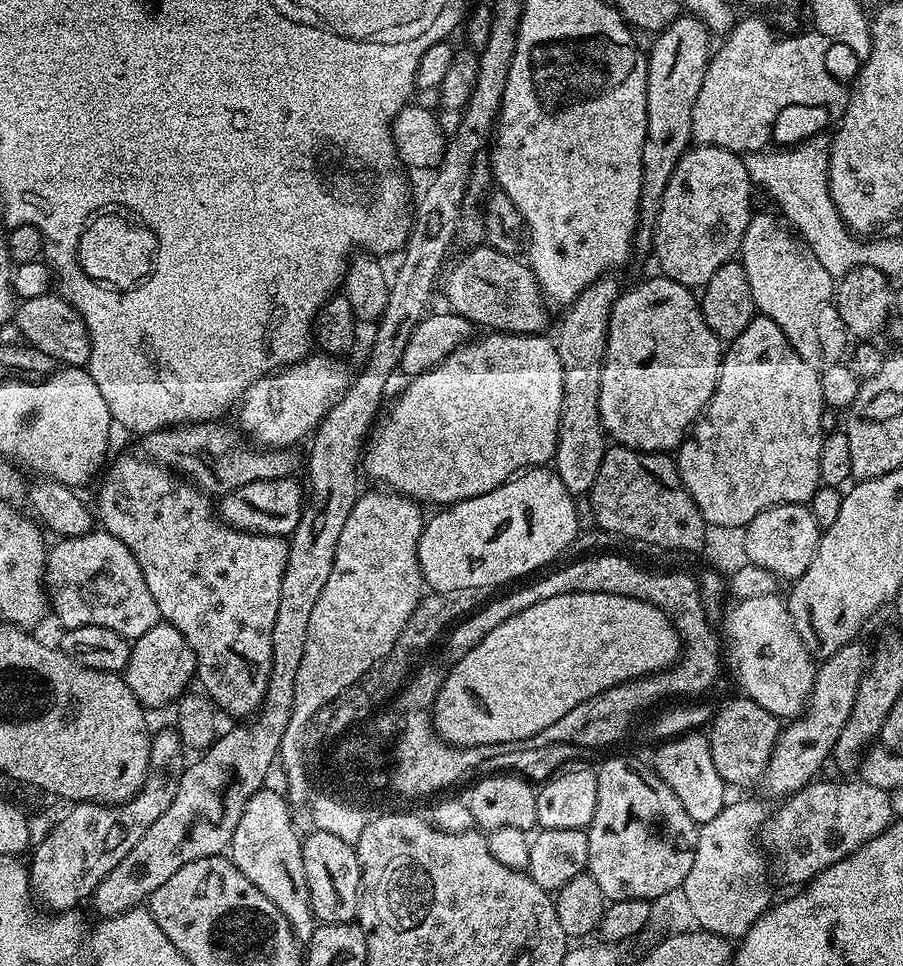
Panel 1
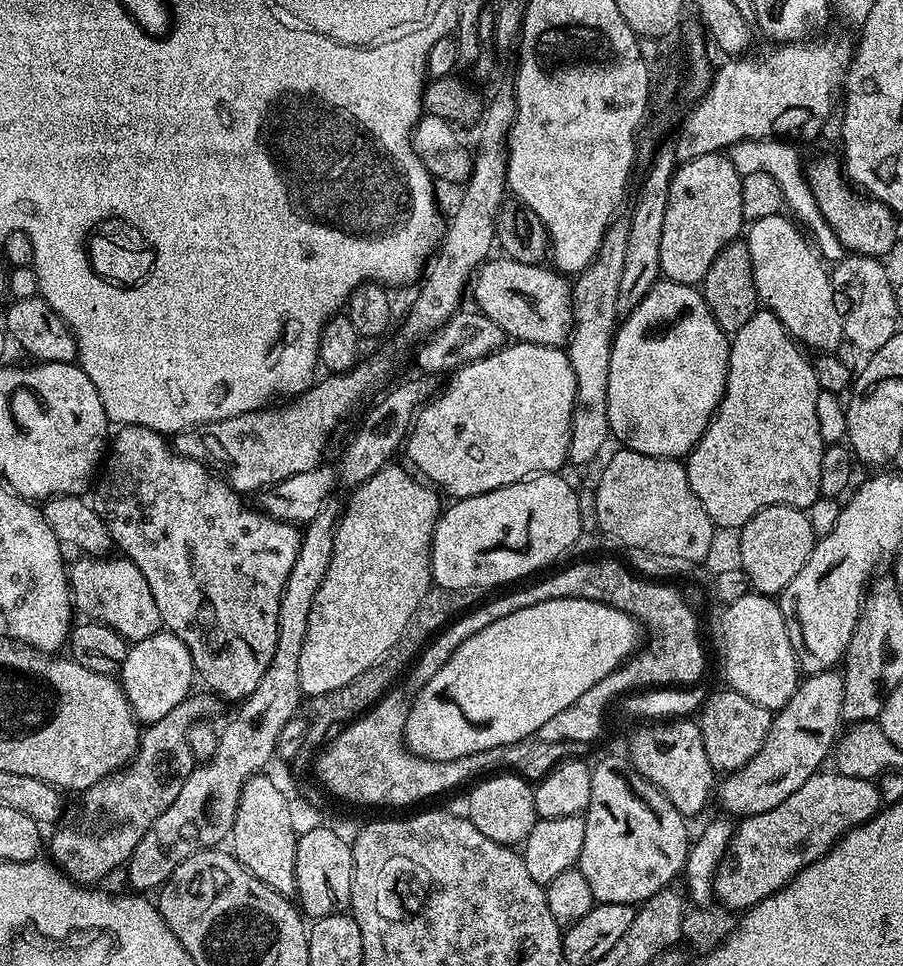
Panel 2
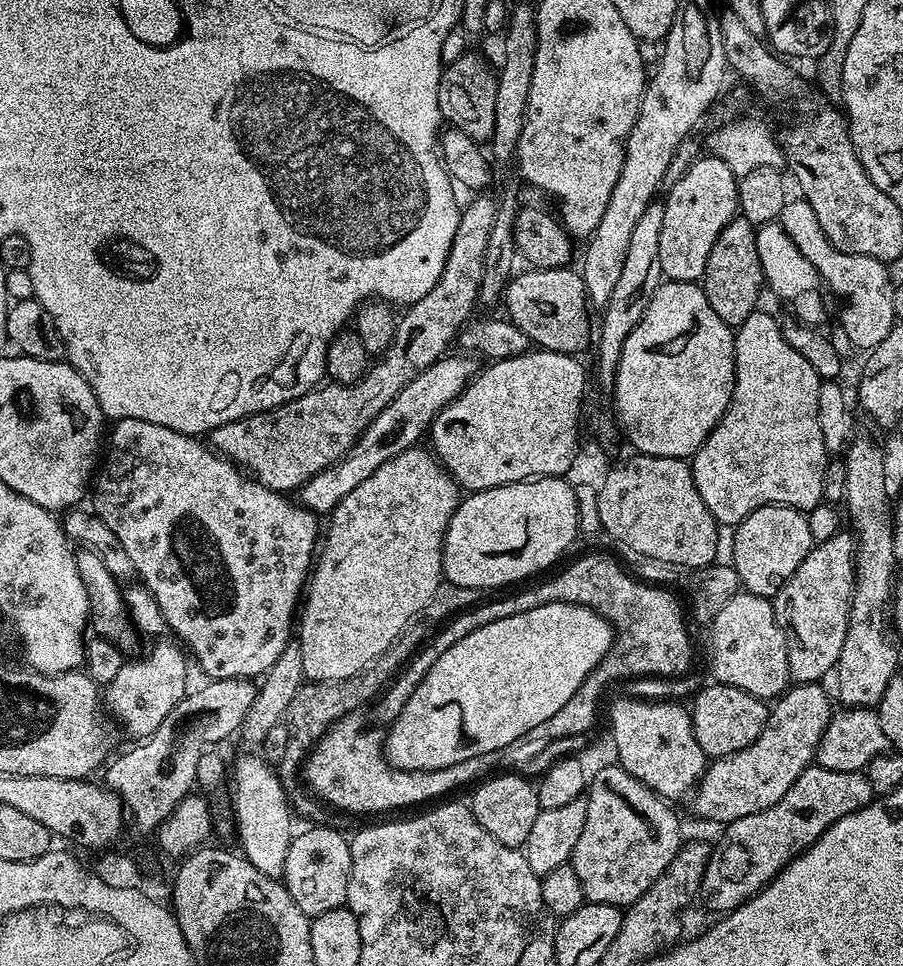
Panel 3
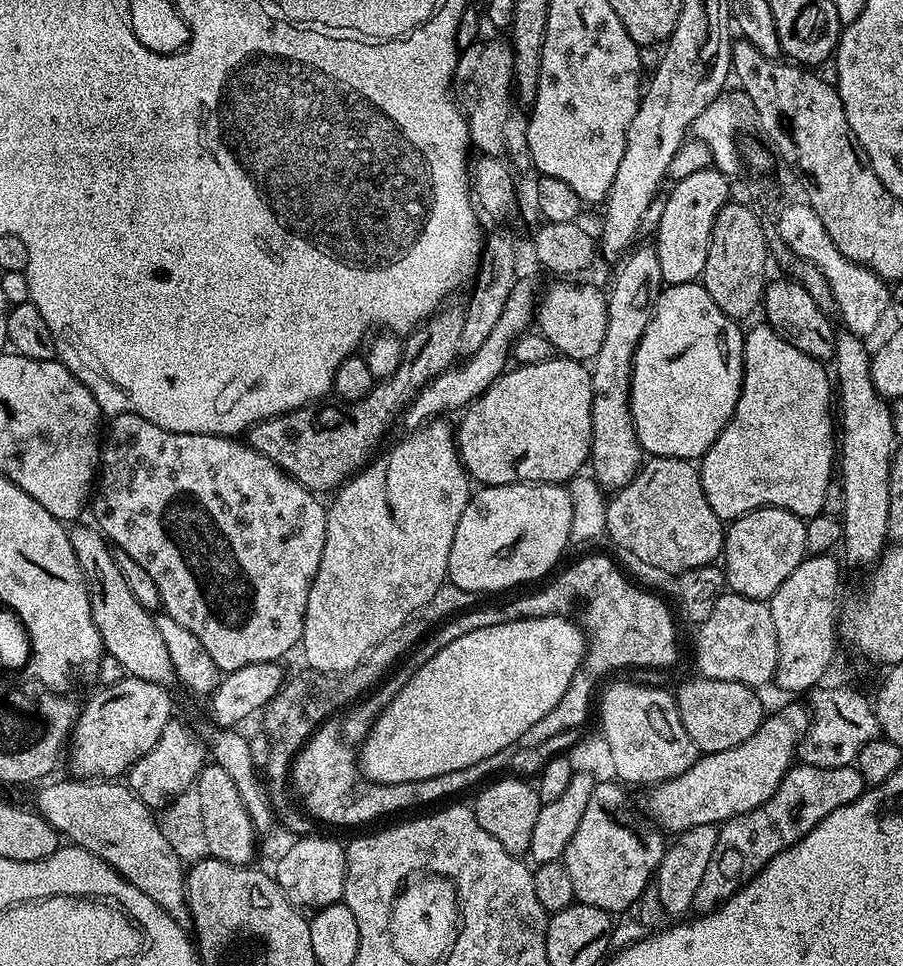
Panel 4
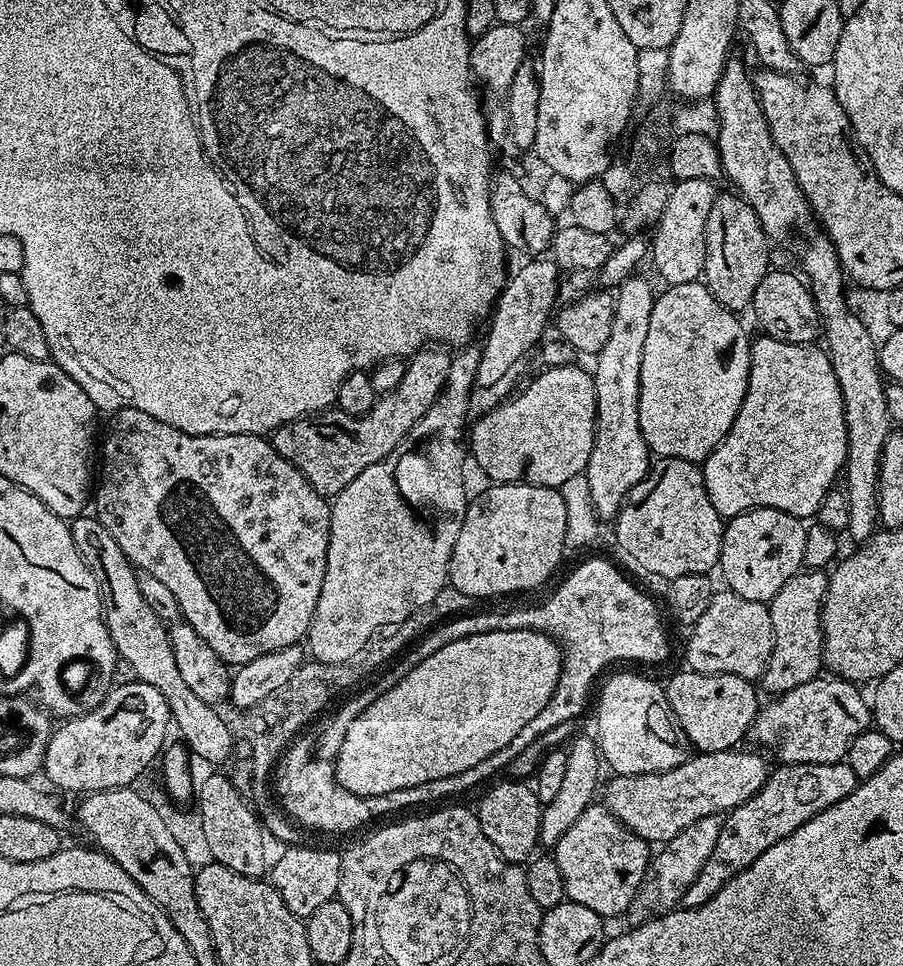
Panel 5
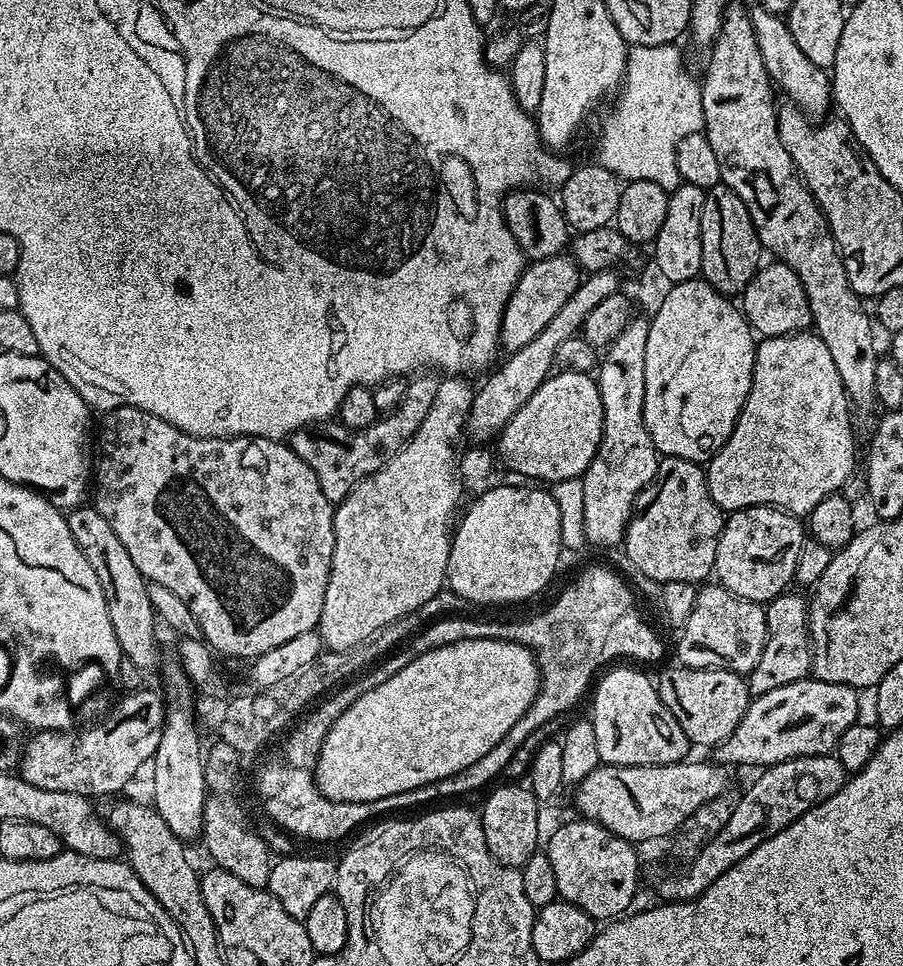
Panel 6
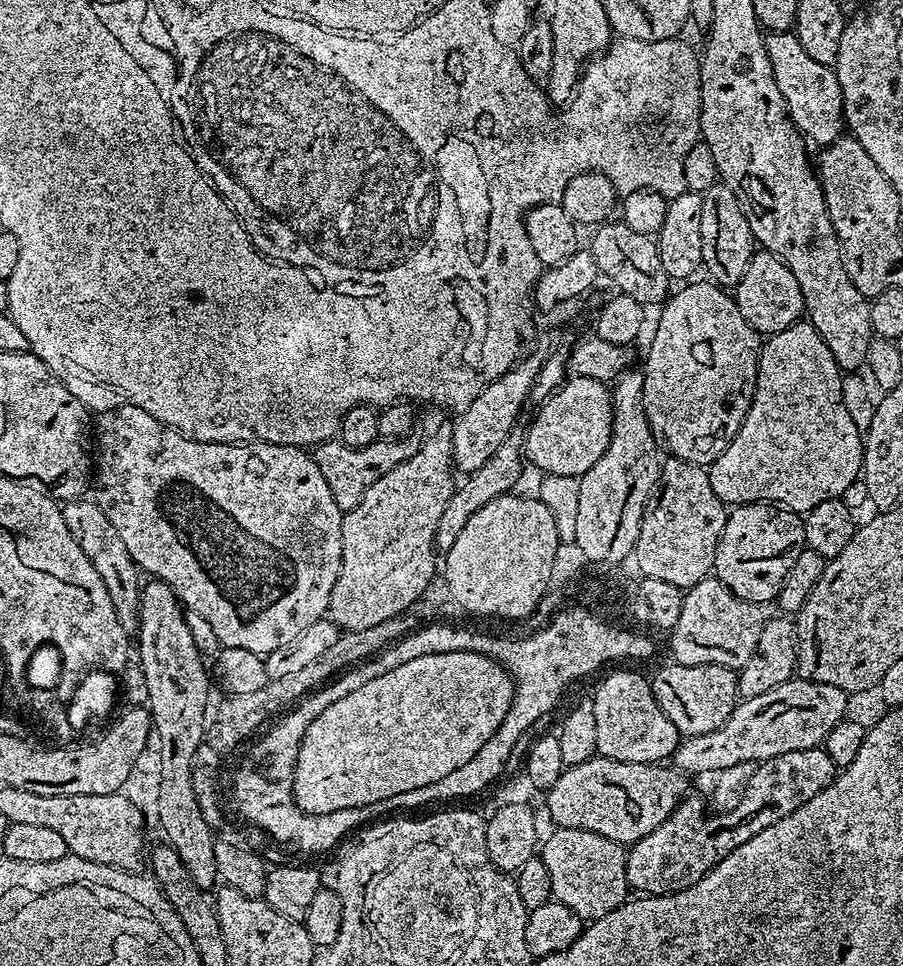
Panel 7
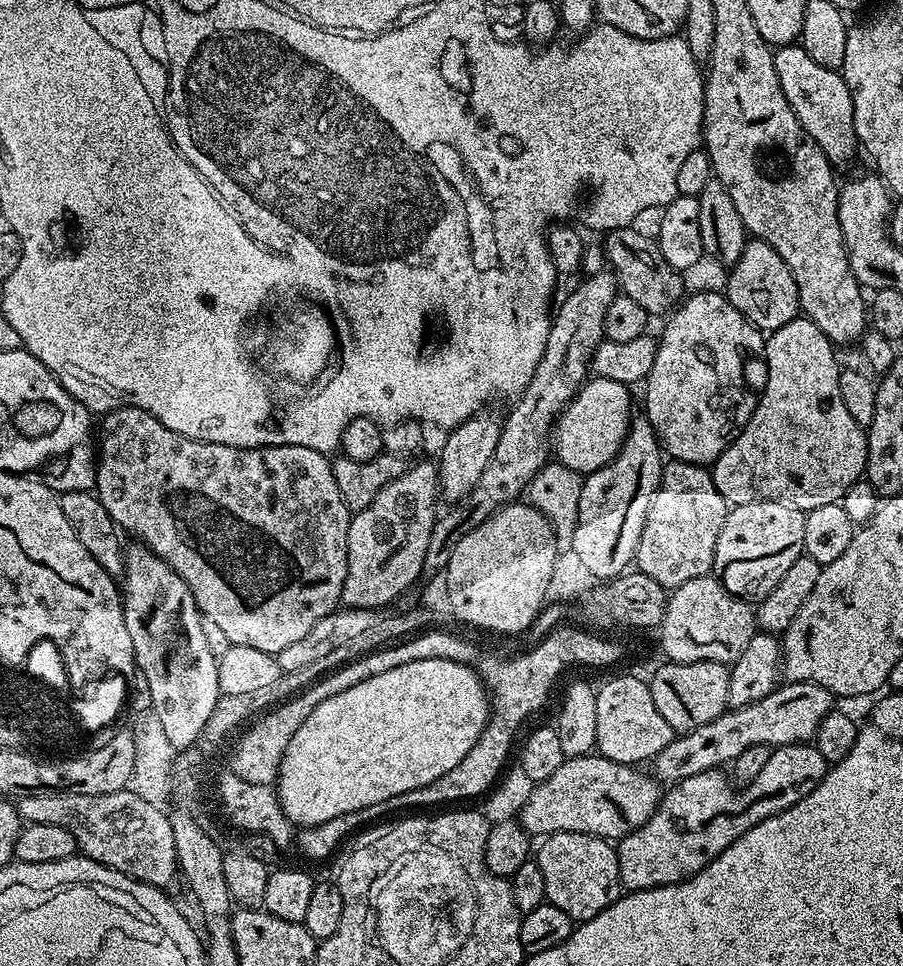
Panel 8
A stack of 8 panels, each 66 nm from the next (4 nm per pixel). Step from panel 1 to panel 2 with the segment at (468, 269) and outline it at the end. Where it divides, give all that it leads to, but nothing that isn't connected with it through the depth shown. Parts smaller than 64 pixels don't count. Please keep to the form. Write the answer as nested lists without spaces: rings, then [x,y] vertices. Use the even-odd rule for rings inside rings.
[[[489,258],[476,269],[470,281],[470,300],[490,322],[495,322],[505,337],[526,344],[545,344],[551,348],[564,346],[572,335],[572,284],[561,273],[548,266],[527,265],[509,258]]]

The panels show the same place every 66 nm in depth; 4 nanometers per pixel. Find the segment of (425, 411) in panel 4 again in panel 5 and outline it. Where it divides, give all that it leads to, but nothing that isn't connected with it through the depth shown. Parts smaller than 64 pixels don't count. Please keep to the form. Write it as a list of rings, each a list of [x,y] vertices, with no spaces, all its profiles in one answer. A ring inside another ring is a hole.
[[[532,258],[516,273],[507,277],[504,289],[496,300],[496,306],[487,325],[488,337],[480,348],[480,361],[476,375],[476,388],[492,388],[504,380],[504,375],[541,343],[544,327],[549,327],[557,307],[556,295],[560,292],[561,269],[552,258]]]

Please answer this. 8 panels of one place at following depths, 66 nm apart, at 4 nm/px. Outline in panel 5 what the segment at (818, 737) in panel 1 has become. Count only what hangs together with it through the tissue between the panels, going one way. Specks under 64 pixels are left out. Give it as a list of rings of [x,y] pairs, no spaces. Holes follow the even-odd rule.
[[[740,751],[692,754],[685,764],[665,772],[613,775],[608,789],[607,784],[603,789],[603,803],[631,832],[659,846],[686,830],[686,826],[698,822],[698,818],[727,814],[762,790],[768,780],[770,764],[759,756],[759,751]]]

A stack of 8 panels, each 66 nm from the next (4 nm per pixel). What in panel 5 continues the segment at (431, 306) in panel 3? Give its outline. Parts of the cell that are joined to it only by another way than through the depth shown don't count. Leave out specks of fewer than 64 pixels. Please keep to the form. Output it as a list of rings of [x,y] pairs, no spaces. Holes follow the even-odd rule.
[[[425,346],[407,361],[405,374],[402,375],[398,386],[381,395],[366,414],[351,416],[339,410],[313,412],[311,416],[300,416],[283,424],[271,433],[270,442],[274,450],[278,450],[282,458],[286,458],[286,462],[293,464],[308,479],[310,486],[314,486],[318,494],[325,498],[335,498],[339,492],[346,490],[346,486],[350,486],[350,482],[354,482],[354,478],[358,478],[358,474],[362,474],[362,470],[366,470],[366,466],[382,462],[407,441],[413,426],[419,422],[422,414],[426,414],[426,410],[430,410],[430,406],[436,404],[436,399],[440,396],[440,391],[443,390],[446,378],[450,374],[452,358],[453,353],[447,347]]]

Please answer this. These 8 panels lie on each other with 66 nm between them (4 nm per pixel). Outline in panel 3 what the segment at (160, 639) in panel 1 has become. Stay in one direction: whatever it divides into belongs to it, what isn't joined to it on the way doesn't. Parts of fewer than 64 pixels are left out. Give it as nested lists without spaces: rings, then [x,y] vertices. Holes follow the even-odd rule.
[[[156,642],[141,660],[129,659],[118,670],[114,682],[106,685],[102,700],[108,708],[124,723],[124,728],[132,738],[143,738],[154,734],[162,726],[162,718],[174,710],[174,706],[189,691],[188,664],[184,661],[186,652],[175,643]]]

